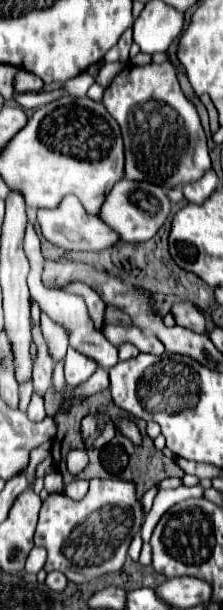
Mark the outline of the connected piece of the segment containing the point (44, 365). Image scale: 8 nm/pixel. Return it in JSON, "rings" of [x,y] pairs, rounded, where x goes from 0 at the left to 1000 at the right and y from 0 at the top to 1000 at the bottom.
{"rings":[[[161,533],[143,539],[143,552],[152,552],[161,569],[170,569],[170,585],[161,585],[152,611],[143,611],[152,641],[170,648],[197,648],[215,641],[215,634],[233,631],[233,589],[215,582],[215,572],[206,572],[206,562],[197,562],[197,552],[188,552],[188,543],[179,543],[179,533]]]}

